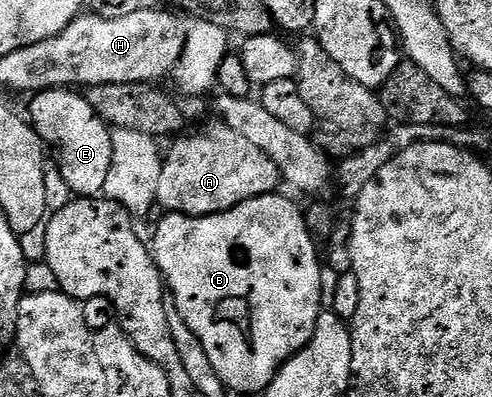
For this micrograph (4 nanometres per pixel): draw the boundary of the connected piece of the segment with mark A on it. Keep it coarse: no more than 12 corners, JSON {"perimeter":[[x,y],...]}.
{"perimeter":[[225,122],[164,155],[162,211],[206,218],[278,193],[275,160]]}

